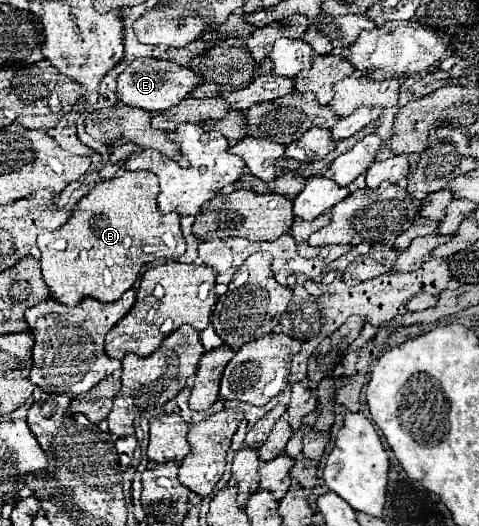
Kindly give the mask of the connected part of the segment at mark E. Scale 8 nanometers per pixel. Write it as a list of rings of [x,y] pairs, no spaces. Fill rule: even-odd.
[[[137,58],[133,64],[125,68],[125,72],[117,80],[117,96],[123,104],[143,108],[147,112],[165,112],[171,106],[181,104],[191,92],[203,84],[203,80],[187,66],[179,66],[169,60],[159,58]]]

